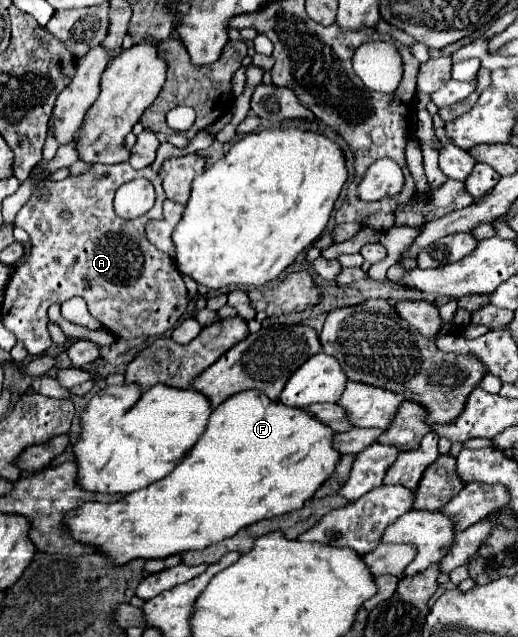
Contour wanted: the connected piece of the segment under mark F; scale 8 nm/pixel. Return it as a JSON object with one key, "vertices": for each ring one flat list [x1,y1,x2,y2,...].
{"vertices":[[239,392,213,410,197,446,193,446,165,480,127,494,119,502,87,502,69,512,65,524,73,532,73,538,99,546,115,564,127,564,133,558,149,560,185,550,201,550,235,536,249,524,301,508,305,500,313,498,317,488,335,472,337,460,341,458,339,452,333,452,335,434,333,428,325,428,321,420,313,420,303,408,283,406,279,400,269,400,263,392]]}

